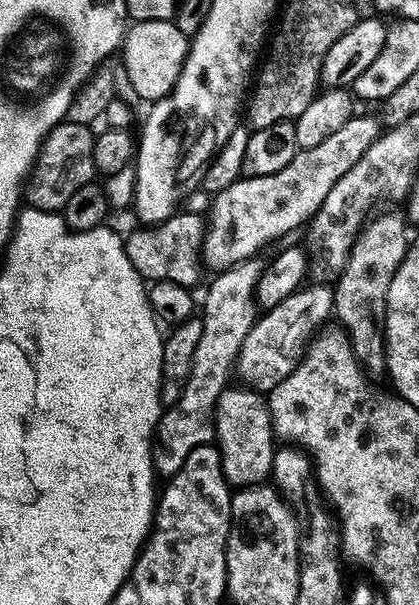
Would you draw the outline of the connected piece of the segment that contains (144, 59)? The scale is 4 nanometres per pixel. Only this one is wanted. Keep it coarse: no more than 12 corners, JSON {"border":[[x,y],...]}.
{"border":[[172,20],[135,21],[121,46],[138,100],[174,87],[189,37]]}

